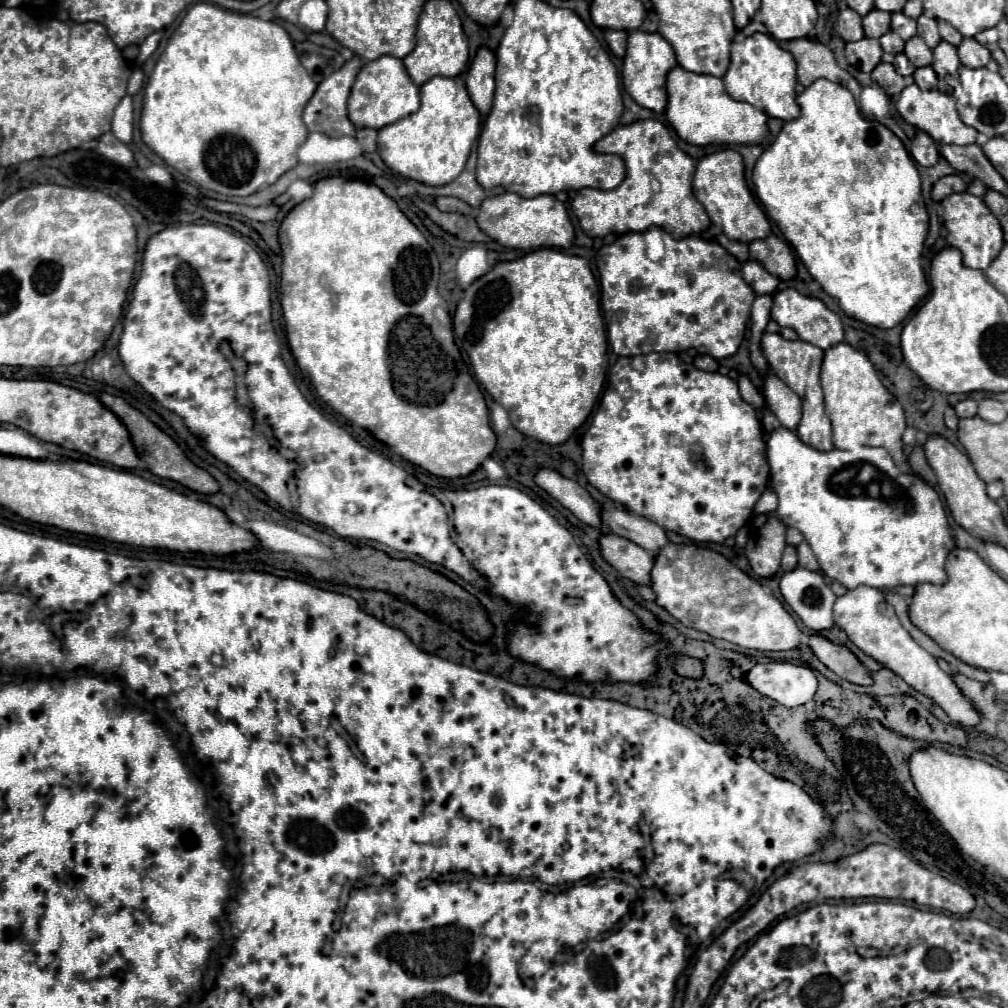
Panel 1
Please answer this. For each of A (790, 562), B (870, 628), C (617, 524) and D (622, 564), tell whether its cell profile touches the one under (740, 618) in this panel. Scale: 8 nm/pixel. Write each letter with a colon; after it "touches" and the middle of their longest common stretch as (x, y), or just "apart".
A: apart
B: apart
C: touches (662, 547)
D: touches (651, 570)

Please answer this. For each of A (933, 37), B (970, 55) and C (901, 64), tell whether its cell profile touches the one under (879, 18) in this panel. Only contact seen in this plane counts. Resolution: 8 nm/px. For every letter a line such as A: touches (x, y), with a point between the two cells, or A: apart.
A: apart
B: apart
C: apart

